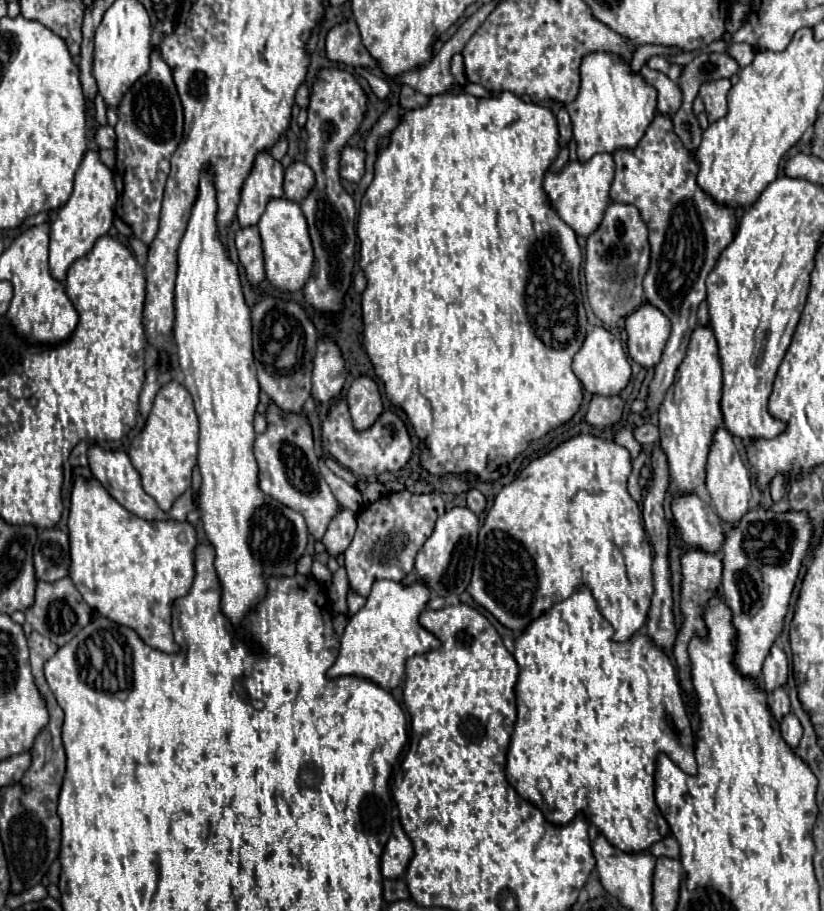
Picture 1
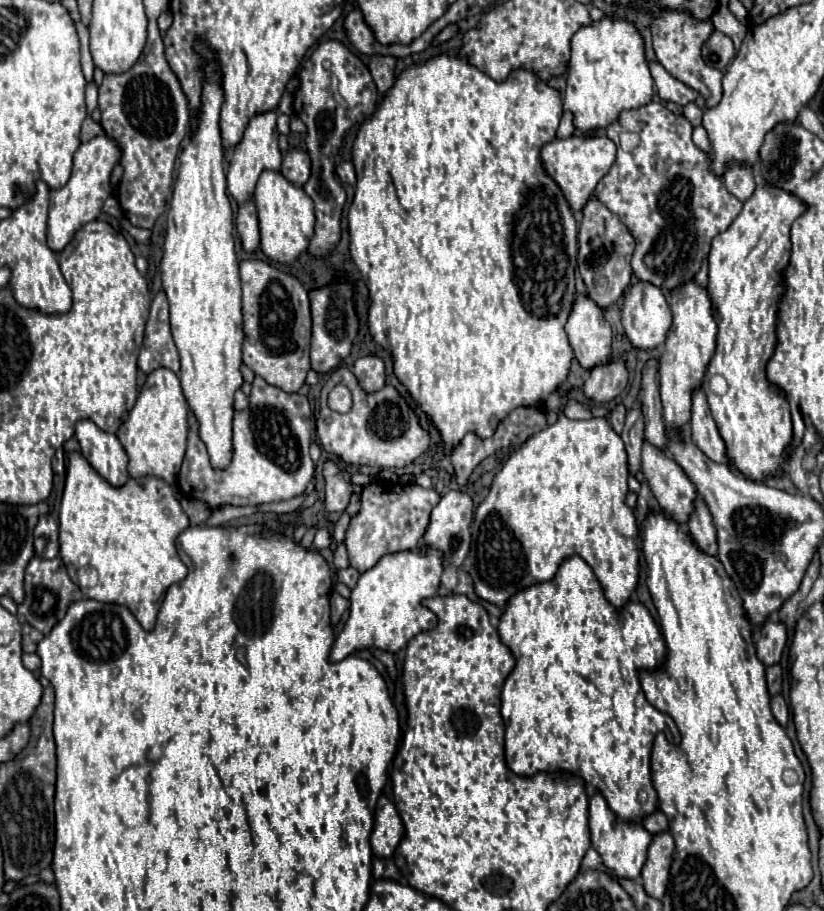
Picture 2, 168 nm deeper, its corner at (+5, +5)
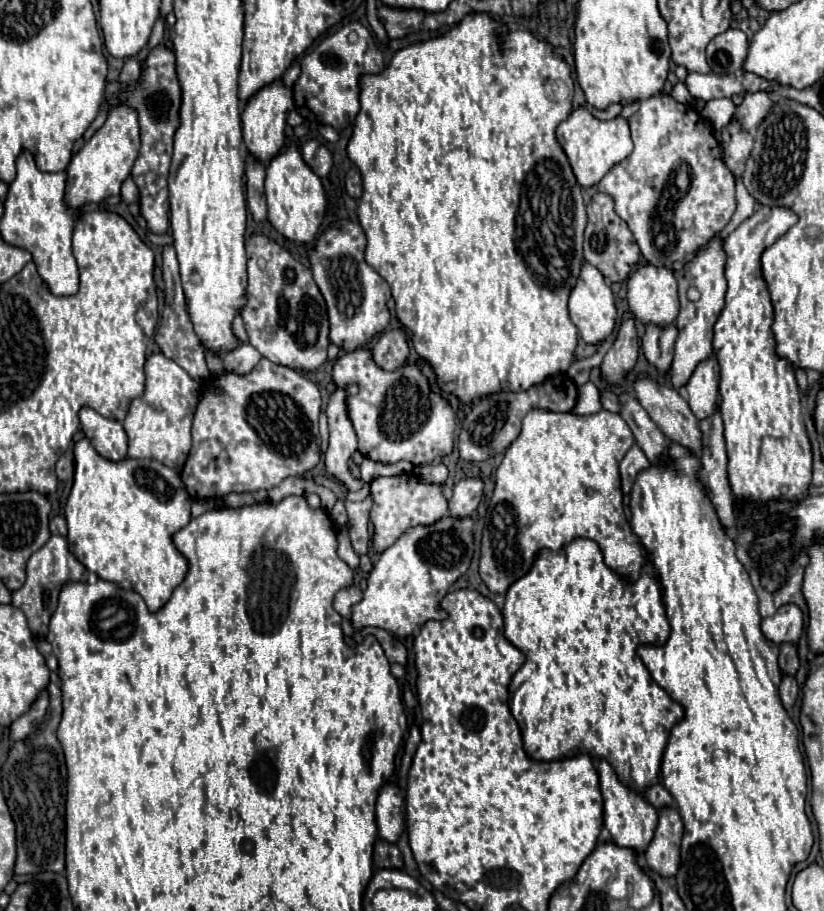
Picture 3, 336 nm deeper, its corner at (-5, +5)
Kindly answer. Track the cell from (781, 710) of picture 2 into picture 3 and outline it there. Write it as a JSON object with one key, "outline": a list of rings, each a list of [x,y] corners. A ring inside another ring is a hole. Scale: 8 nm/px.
{"outline":[[[784,676],[782,684],[780,684],[780,700],[782,700],[782,704],[784,704],[784,708],[788,712],[792,710],[796,698],[798,698],[798,684],[796,684],[796,680],[792,676]]]}

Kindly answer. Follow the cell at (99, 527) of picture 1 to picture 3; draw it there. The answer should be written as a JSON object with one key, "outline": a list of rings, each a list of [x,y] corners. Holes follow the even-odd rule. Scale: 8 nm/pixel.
{"outline":[[[88,438],[76,442],[74,448],[74,486],[68,496],[64,516],[68,522],[68,546],[86,570],[94,572],[100,580],[108,580],[124,590],[138,592],[150,612],[158,612],[164,606],[164,598],[170,598],[172,590],[186,578],[188,560],[178,552],[172,536],[184,528],[190,516],[190,496],[176,470],[158,464],[156,460],[122,460],[110,462],[102,458]]]}

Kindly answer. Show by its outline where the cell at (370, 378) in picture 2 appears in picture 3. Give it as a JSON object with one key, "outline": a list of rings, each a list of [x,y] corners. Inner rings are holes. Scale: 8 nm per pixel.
{"outline":[[[390,330],[378,338],[378,342],[372,348],[372,356],[374,356],[374,362],[382,370],[392,372],[406,362],[408,350],[410,348],[408,348],[404,332],[402,330]]]}

